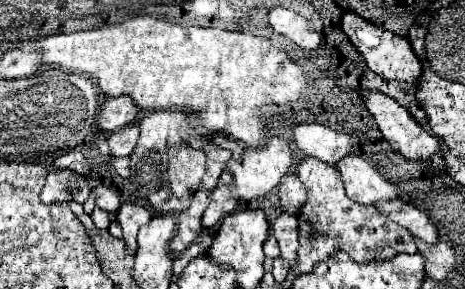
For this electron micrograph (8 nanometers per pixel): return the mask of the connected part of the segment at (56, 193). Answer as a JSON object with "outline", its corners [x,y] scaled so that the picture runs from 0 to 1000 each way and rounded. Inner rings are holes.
{"outline":[[[108,588],[108,602],[99,609],[99,644],[90,657],[90,699],[95,706],[120,706],[120,699],[146,699],[146,692],[168,692],[168,699],[181,699],[194,671],[194,644],[185,630],[185,609],[181,623],[155,595],[155,588]]]}

